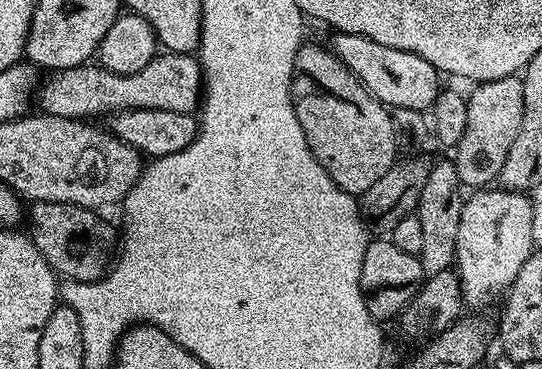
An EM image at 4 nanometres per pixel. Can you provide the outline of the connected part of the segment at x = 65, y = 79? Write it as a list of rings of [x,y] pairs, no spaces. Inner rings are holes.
[[[156,54],[149,65],[145,65],[145,69],[132,75],[118,75],[85,62],[80,67],[54,72],[50,78],[38,92],[38,106],[40,103],[43,106],[40,108],[49,115],[84,121],[95,117],[91,115],[107,117],[112,113],[137,109],[169,109],[169,113],[192,113],[200,106],[201,88],[204,86],[199,60],[194,54]]]

